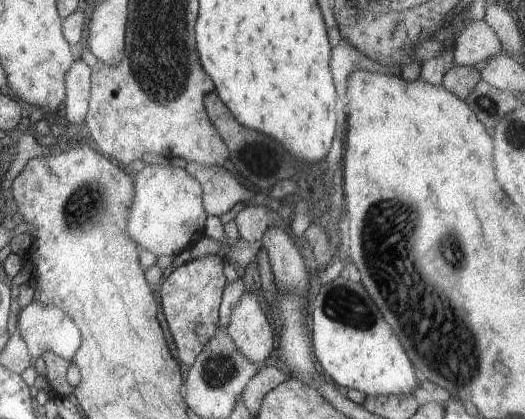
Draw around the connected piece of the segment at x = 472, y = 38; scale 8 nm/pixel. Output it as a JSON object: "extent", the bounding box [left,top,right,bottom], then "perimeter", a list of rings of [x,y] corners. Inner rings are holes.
{"extent":[452,20,503,66],"perimeter":[[[472,20],[452,43],[452,65],[473,66],[487,57],[503,52],[494,30],[482,20]]]}

